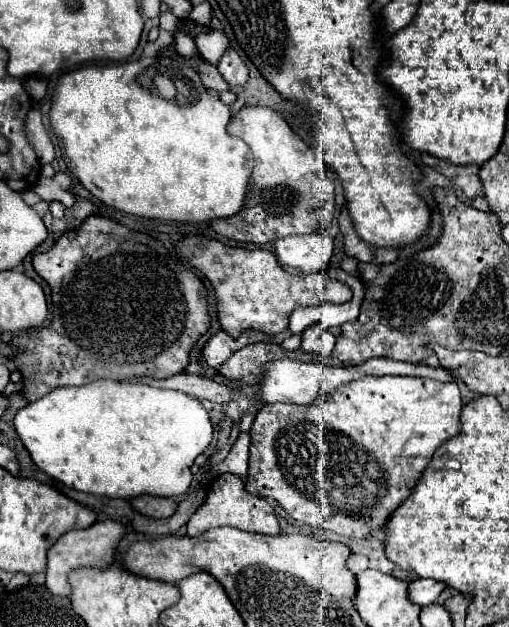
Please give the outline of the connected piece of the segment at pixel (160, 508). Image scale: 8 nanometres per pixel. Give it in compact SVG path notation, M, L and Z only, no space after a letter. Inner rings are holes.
M139 496L131 500L133 508L149 518L171 518L177 510L177 502L173 498L155 498L155 496Z

